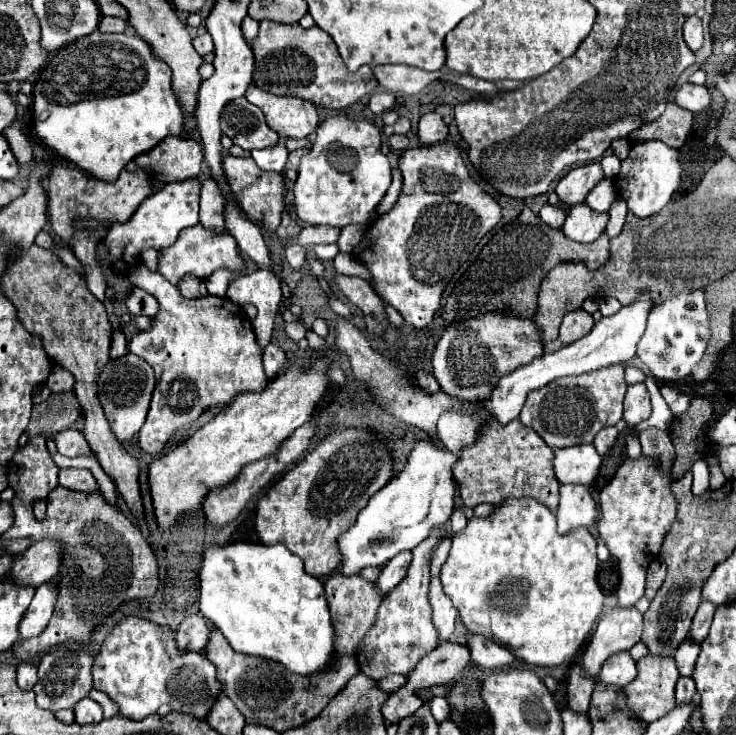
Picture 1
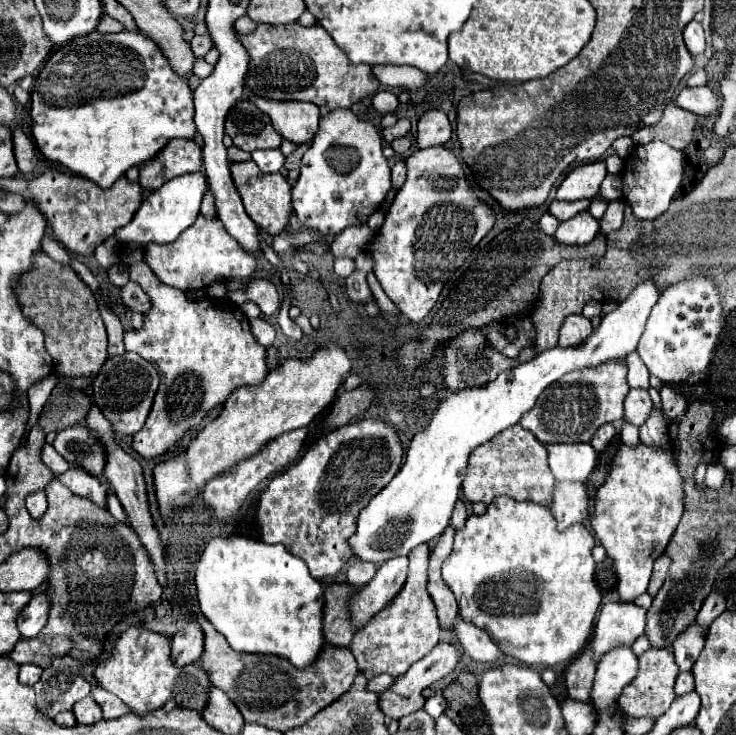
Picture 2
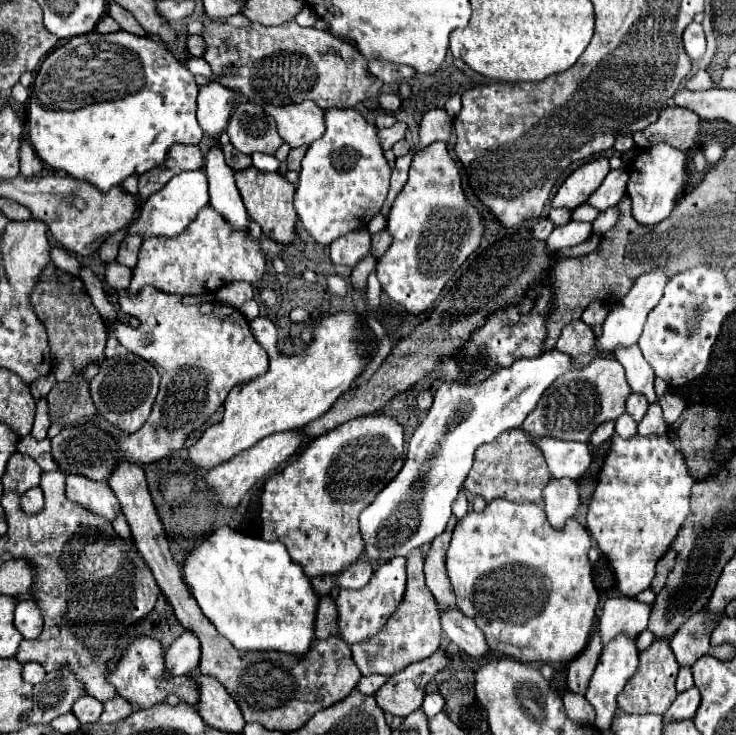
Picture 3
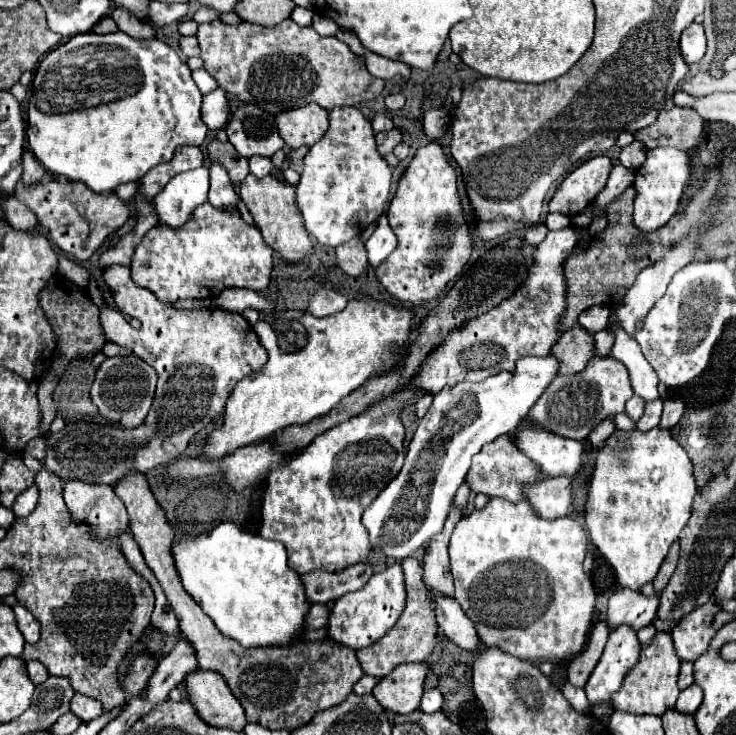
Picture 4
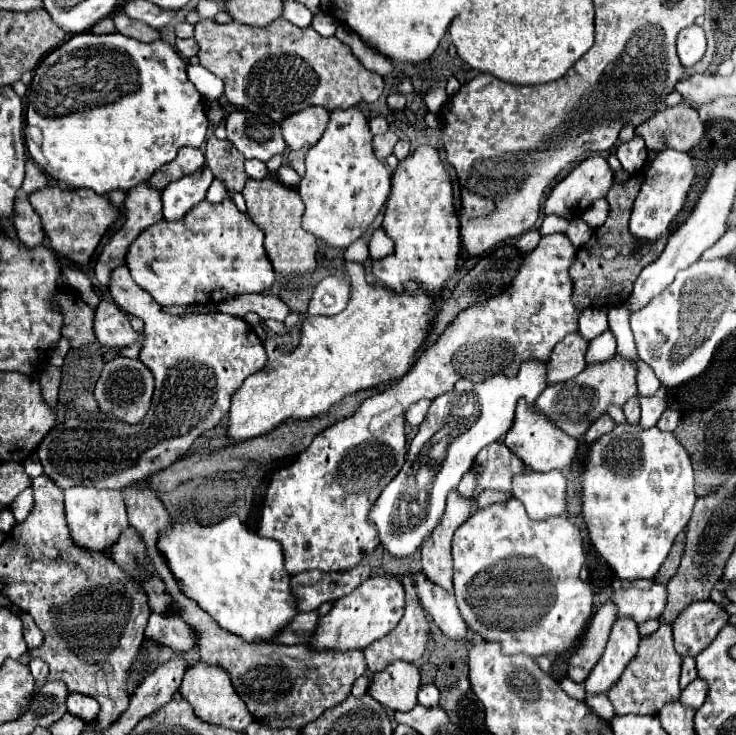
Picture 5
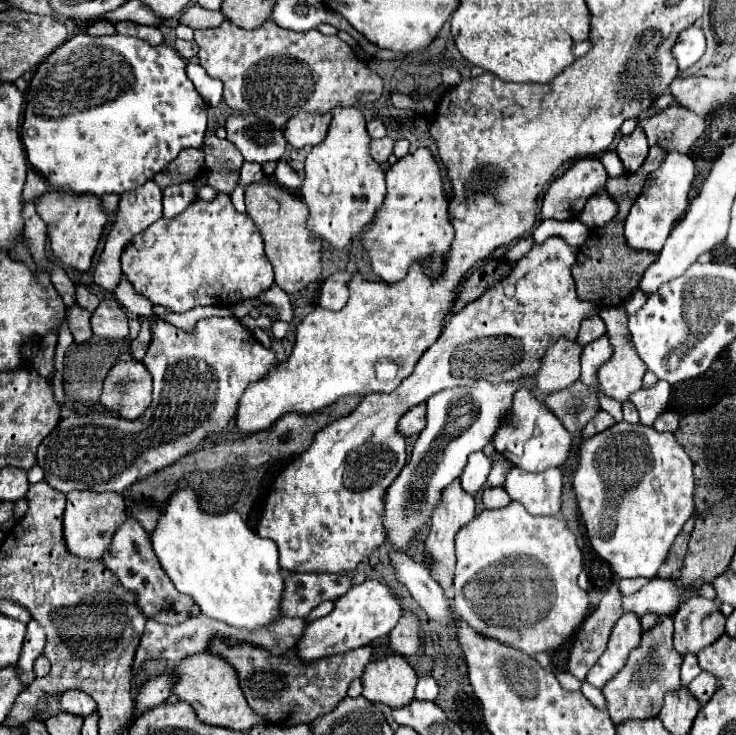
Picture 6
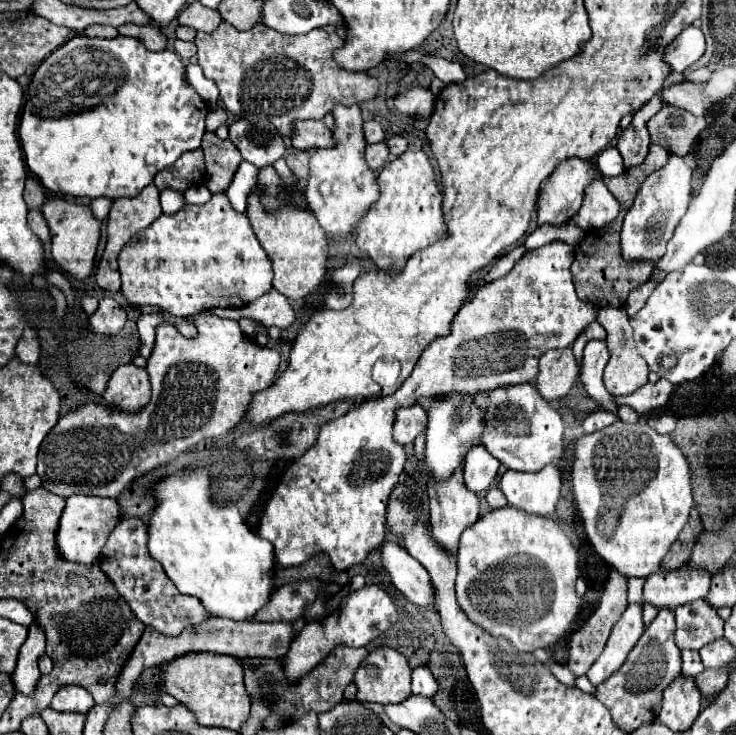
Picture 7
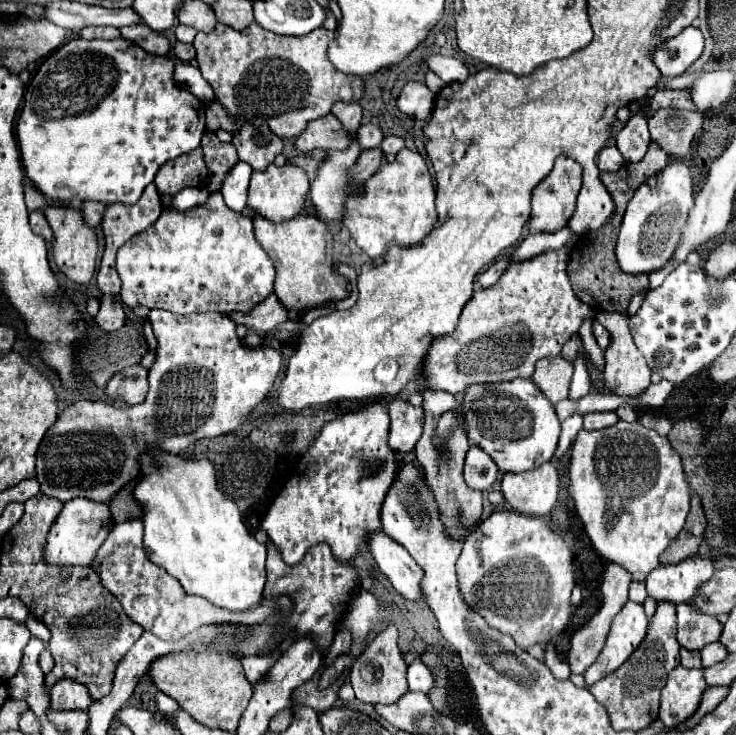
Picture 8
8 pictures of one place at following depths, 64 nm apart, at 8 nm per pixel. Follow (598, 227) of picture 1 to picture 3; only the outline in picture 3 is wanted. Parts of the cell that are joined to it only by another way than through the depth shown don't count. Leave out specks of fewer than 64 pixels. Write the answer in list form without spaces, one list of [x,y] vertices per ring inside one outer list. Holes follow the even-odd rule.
[[[572,220],[564,226],[558,226],[554,228],[554,232],[548,236],[546,244],[548,244],[548,250],[560,250],[560,248],[570,248],[570,246],[576,246],[576,244],[582,244],[590,238],[592,234],[592,224],[590,222],[578,222],[578,220]]]

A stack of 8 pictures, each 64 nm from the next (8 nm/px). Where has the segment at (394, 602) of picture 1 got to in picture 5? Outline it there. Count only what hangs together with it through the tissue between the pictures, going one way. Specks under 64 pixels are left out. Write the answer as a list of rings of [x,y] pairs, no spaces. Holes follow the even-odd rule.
[[[408,572],[402,576],[402,584],[406,590],[406,612],[402,616],[402,620],[396,624],[396,628],[392,632],[388,632],[384,638],[376,640],[374,644],[370,644],[368,648],[364,648],[364,658],[366,658],[366,666],[370,674],[378,674],[380,670],[384,670],[388,664],[396,662],[396,660],[404,660],[404,662],[416,662],[424,656],[426,646],[428,646],[428,638],[430,638],[430,624],[424,612],[424,606],[420,604],[420,596],[416,592],[416,582],[412,578],[414,572]]]

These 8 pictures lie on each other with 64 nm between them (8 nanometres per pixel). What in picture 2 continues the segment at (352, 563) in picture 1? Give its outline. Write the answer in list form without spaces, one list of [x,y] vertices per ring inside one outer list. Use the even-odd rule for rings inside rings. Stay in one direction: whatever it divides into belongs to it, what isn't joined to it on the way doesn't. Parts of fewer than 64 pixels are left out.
[[[652,280],[640,282],[634,292],[608,316],[602,318],[600,328],[594,328],[594,332],[578,346],[570,346],[570,348],[562,348],[562,346],[554,346],[552,350],[544,350],[540,354],[536,354],[532,360],[506,370],[502,374],[498,374],[498,378],[482,388],[470,388],[470,390],[462,390],[458,394],[450,394],[446,392],[444,398],[440,398],[438,408],[434,410],[428,426],[418,432],[406,452],[406,462],[404,466],[398,470],[398,474],[390,480],[390,484],[380,490],[370,504],[360,512],[358,516],[358,528],[356,532],[348,538],[348,544],[352,546],[352,552],[358,560],[362,562],[372,562],[372,564],[384,564],[386,560],[394,558],[394,556],[406,556],[414,546],[424,544],[424,542],[432,542],[436,536],[440,536],[444,532],[444,528],[450,524],[452,518],[452,510],[454,504],[458,500],[458,490],[462,484],[462,476],[468,464],[468,454],[480,446],[482,442],[488,442],[488,438],[492,438],[494,434],[506,430],[508,426],[516,424],[524,412],[528,412],[536,398],[540,396],[540,392],[550,386],[552,382],[560,380],[564,374],[574,372],[574,370],[584,370],[584,368],[596,368],[604,362],[612,362],[612,360],[626,360],[628,354],[632,354],[638,346],[638,340],[644,332],[646,326],[646,318],[652,310],[652,306],[658,300],[658,288],[654,286]]]

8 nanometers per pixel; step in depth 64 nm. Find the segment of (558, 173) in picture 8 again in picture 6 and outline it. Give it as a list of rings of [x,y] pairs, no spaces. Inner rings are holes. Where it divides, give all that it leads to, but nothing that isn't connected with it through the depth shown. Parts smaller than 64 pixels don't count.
[[[586,157],[578,160],[546,190],[542,200],[542,218],[578,218],[590,196],[606,188],[608,178],[598,158]]]

